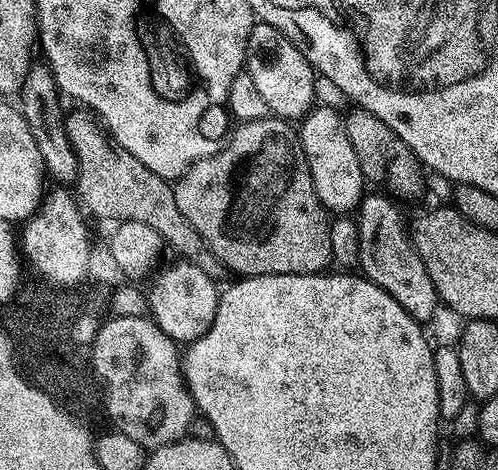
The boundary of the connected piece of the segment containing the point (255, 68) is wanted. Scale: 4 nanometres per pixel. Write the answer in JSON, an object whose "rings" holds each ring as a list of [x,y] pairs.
{"rings":[[[255,23],[250,29],[251,34],[245,37],[245,72],[253,79],[257,92],[265,98],[265,103],[269,103],[274,116],[284,119],[306,117],[316,104],[313,95],[313,83],[317,76],[315,70],[290,39],[277,31],[277,27]]]}

